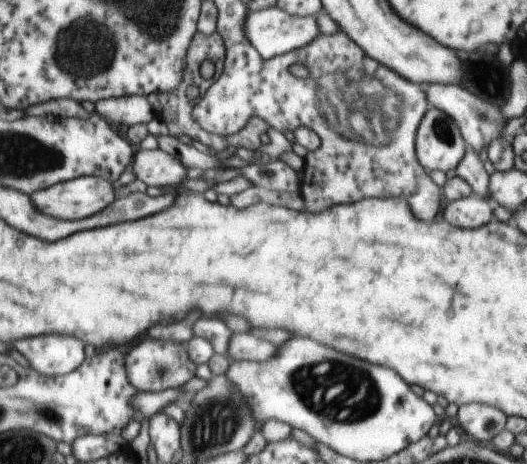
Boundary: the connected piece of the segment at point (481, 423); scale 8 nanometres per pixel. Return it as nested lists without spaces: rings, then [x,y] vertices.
[[[479,404],[459,406],[456,412],[458,426],[465,437],[477,442],[489,442],[504,429],[505,416],[491,408]]]

